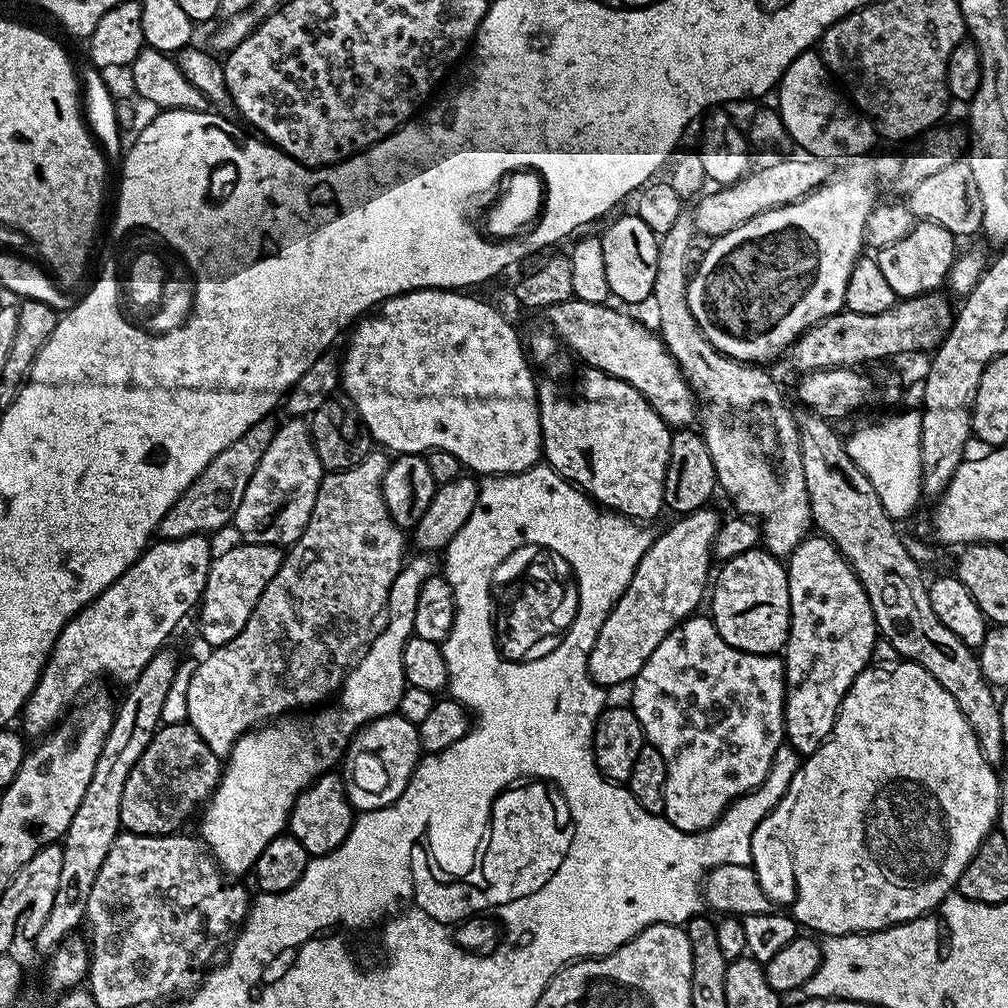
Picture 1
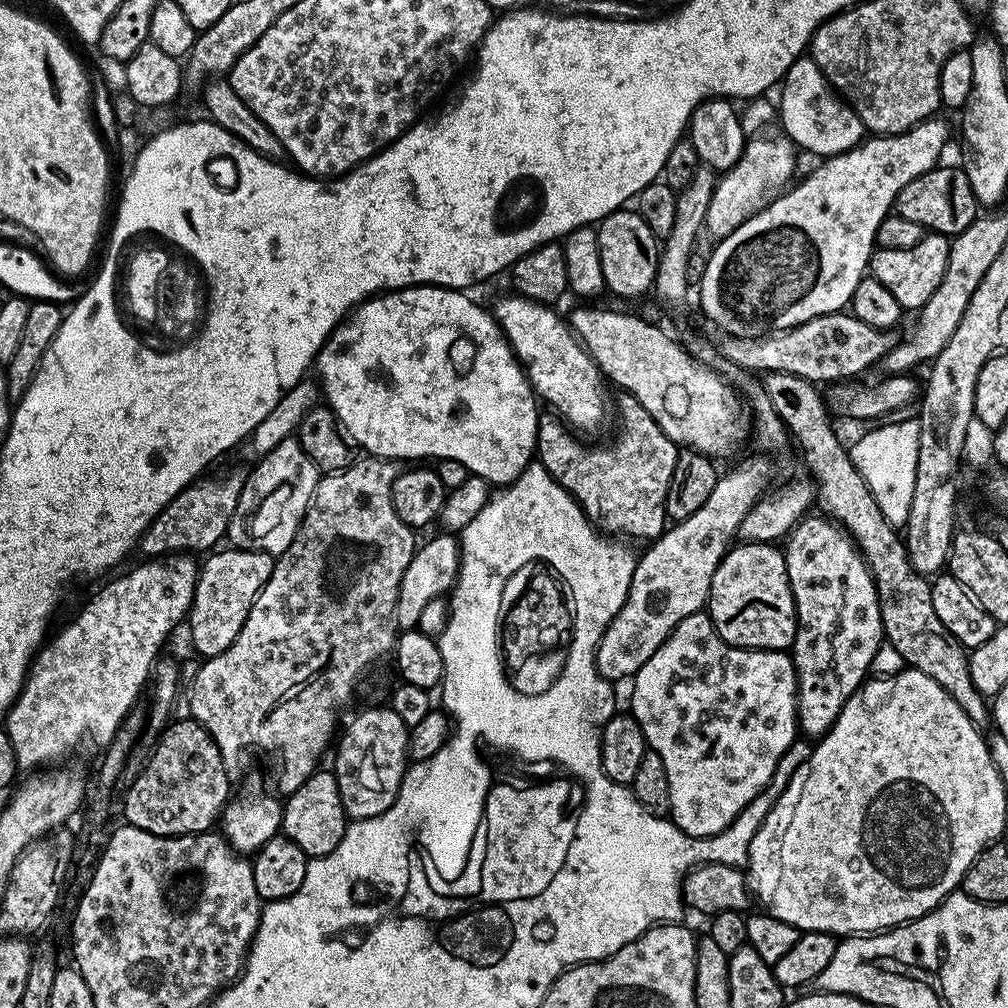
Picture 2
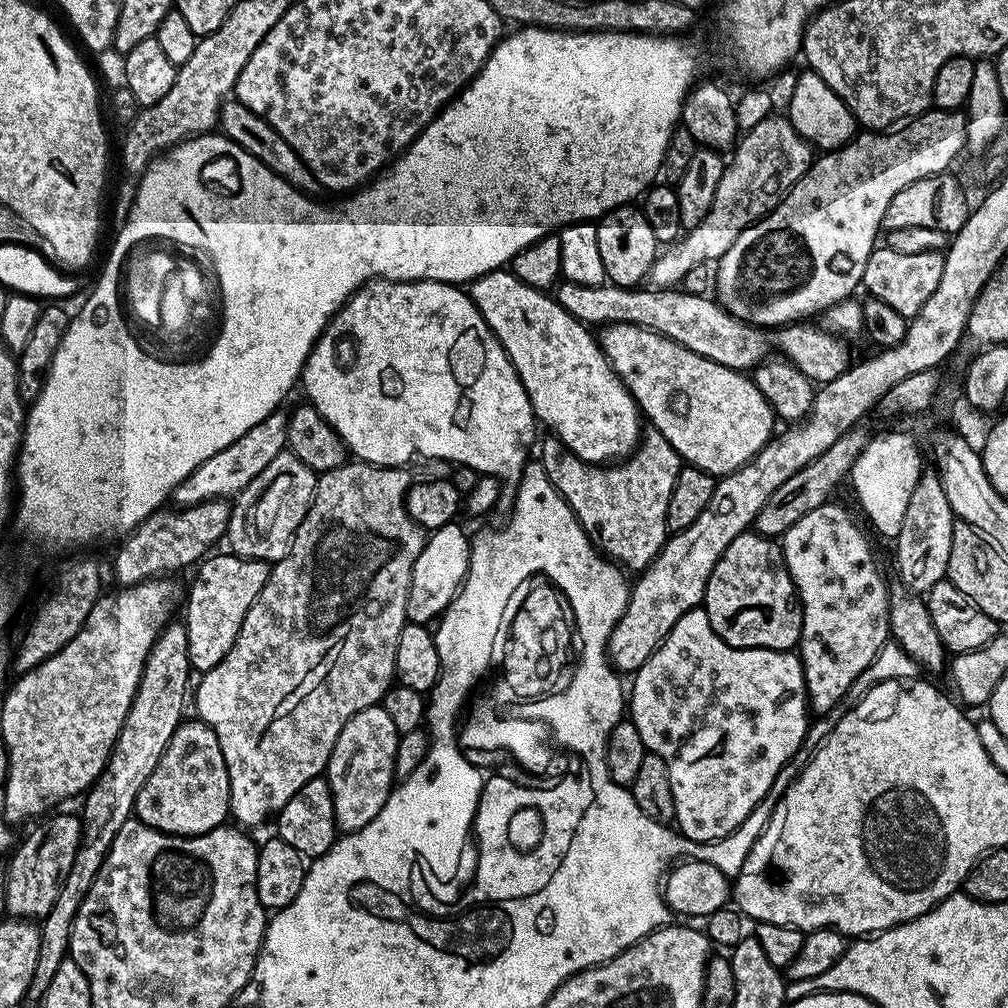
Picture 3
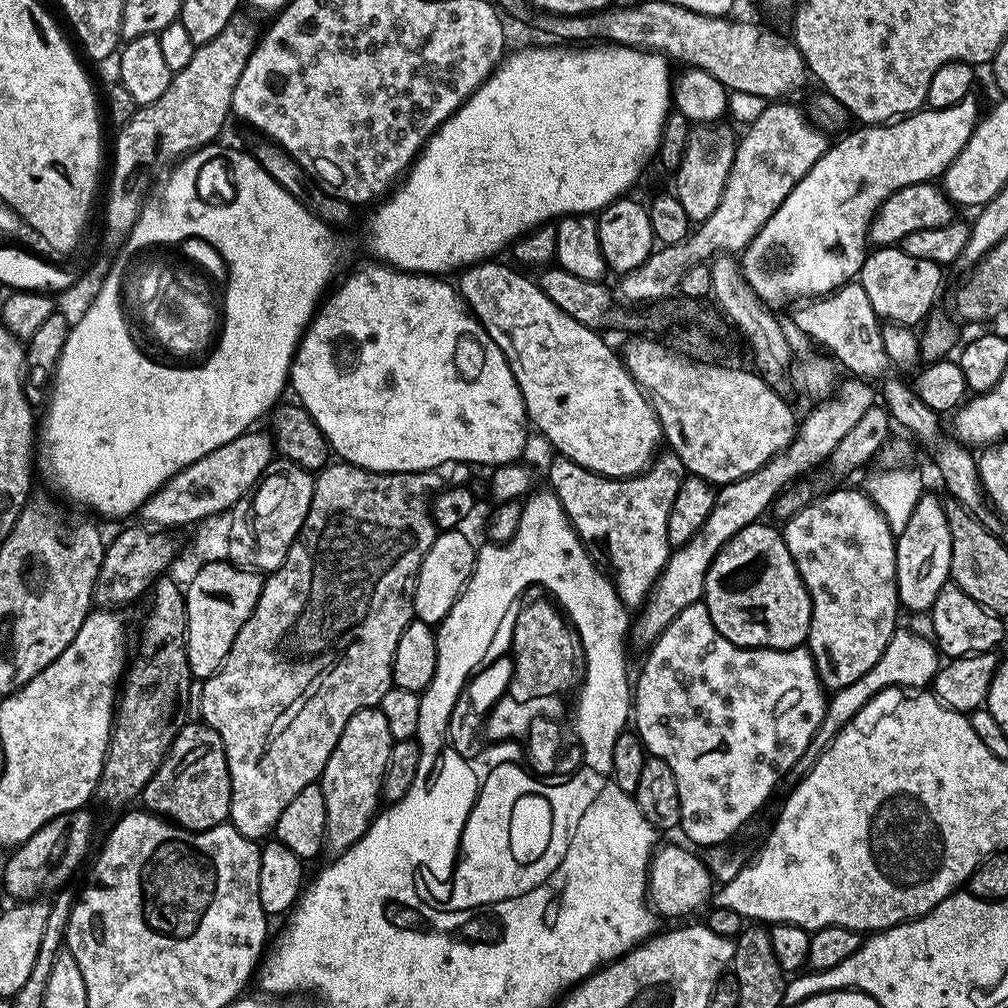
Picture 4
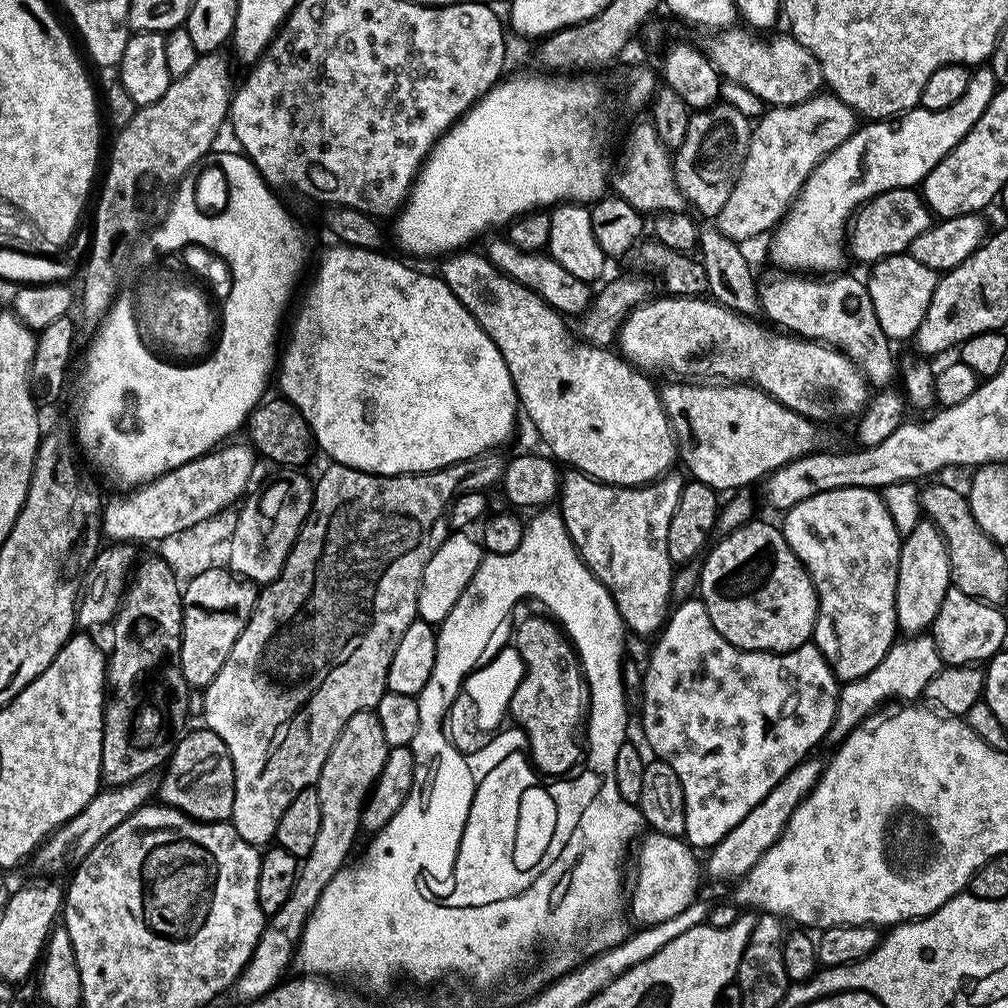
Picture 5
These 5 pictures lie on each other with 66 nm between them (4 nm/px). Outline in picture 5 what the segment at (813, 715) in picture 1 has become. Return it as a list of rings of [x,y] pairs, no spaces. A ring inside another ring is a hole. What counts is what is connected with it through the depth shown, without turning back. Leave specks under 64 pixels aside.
[[[843,488],[819,492],[814,498],[806,498],[806,502],[798,502],[798,506],[789,508],[783,513],[782,531],[790,550],[794,550],[797,560],[803,564],[805,570],[812,575],[812,585],[816,588],[816,625],[812,631],[811,643],[824,655],[824,660],[832,668],[837,681],[847,682],[860,679],[869,674],[870,670],[882,662],[891,650],[898,636],[896,627],[896,583],[898,582],[898,566],[900,565],[900,545],[902,533],[894,526],[894,518],[890,518],[890,510],[886,510],[884,497],[874,488]]]

